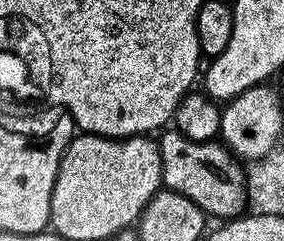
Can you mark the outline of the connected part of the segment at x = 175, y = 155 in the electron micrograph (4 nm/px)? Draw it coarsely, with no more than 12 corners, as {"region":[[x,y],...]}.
{"region":[[216,139],[157,140],[161,182],[206,217],[247,208],[247,172]]}

